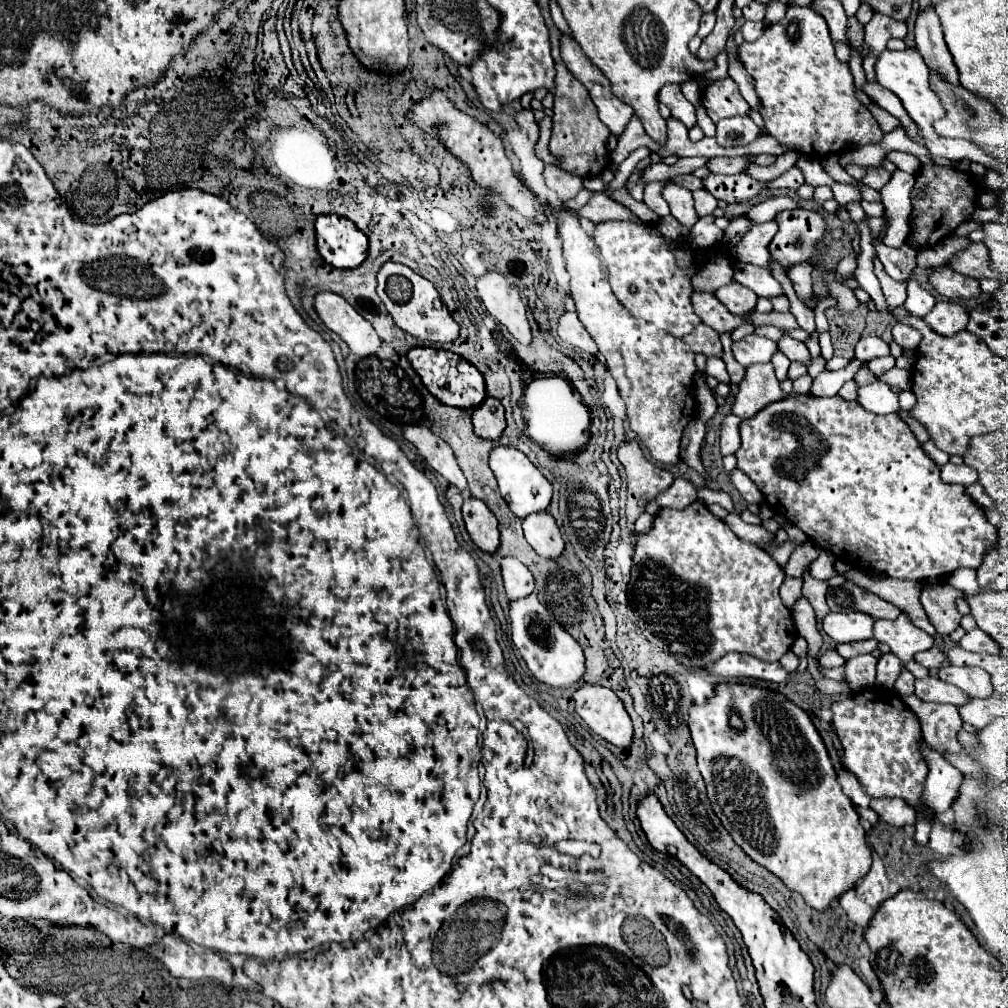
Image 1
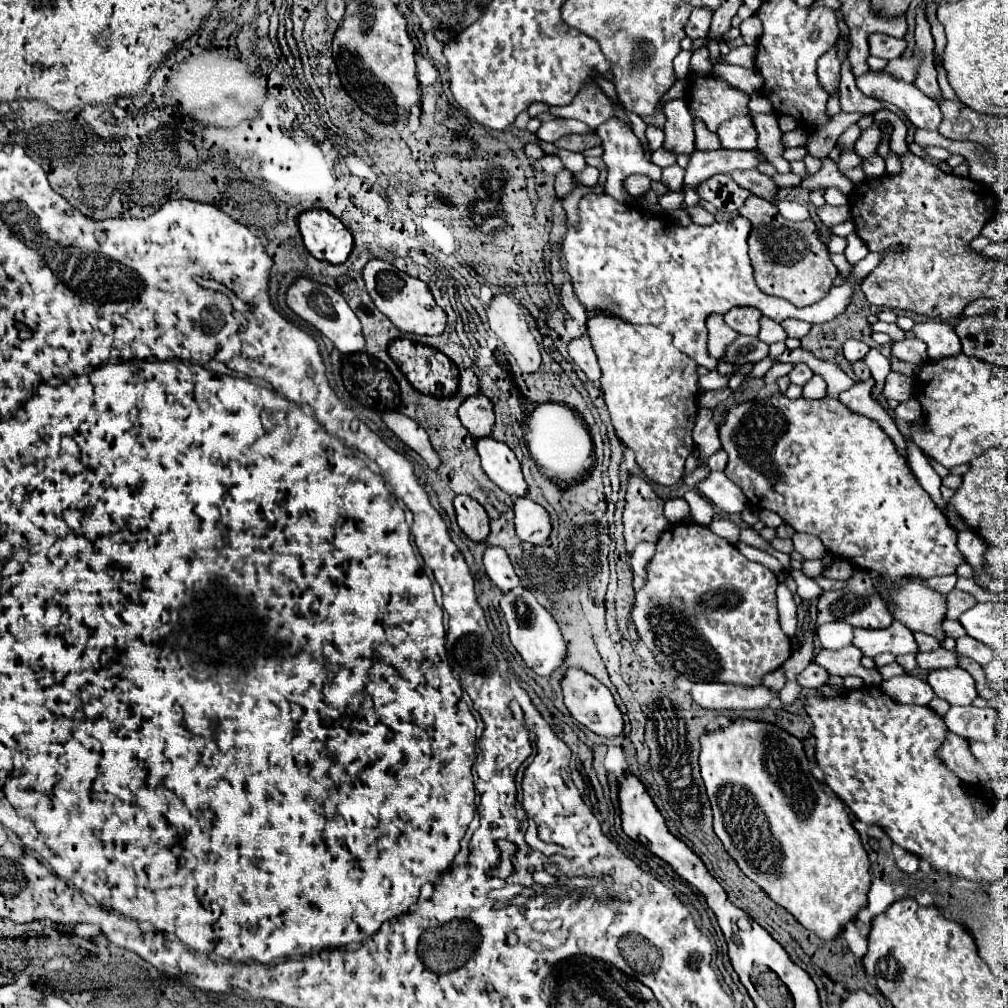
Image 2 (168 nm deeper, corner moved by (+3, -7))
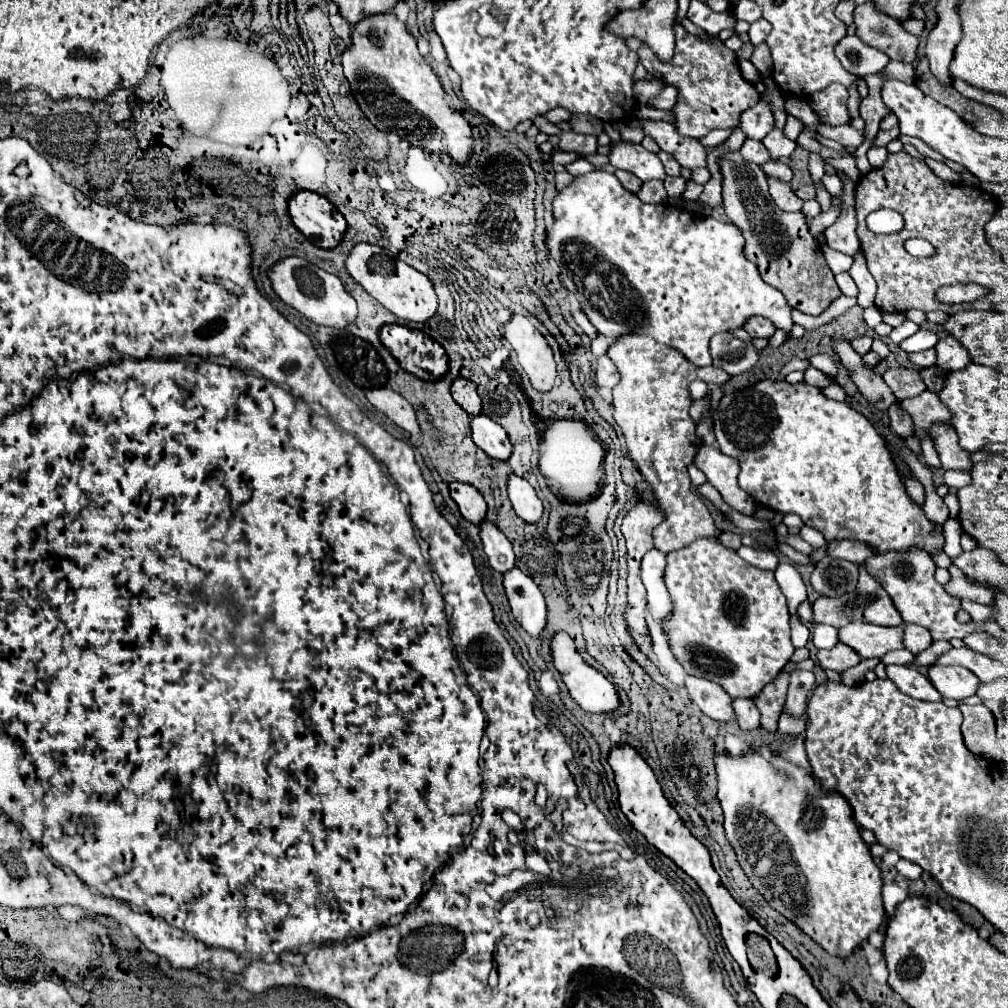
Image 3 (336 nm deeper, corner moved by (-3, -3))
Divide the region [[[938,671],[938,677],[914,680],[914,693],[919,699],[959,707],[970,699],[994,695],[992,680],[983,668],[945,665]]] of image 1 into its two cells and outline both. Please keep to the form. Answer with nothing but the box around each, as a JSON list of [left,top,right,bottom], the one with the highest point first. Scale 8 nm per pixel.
[[938,665,994,699],[914,675,970,707]]

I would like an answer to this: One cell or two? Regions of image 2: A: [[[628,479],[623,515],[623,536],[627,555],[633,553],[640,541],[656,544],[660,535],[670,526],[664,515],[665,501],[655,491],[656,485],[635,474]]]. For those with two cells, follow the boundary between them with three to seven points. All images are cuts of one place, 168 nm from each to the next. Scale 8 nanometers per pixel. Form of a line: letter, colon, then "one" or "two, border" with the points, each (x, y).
A: one

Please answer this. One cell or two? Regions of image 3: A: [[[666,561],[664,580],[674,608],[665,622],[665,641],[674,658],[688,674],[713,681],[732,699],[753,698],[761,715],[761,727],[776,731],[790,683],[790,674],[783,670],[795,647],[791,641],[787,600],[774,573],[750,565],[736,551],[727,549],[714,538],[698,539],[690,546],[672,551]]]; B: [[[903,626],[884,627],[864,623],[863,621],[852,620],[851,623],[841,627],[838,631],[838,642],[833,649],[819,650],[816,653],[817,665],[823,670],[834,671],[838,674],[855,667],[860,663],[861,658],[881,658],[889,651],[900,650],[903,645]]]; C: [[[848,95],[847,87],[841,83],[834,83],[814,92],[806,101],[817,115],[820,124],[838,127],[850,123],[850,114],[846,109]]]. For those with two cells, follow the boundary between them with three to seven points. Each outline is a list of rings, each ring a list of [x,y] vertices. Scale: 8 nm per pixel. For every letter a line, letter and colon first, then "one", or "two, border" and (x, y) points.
A: two, border (782, 671), (766, 684), (753, 698)
B: two, border (839, 642), (849, 646), (860, 658)
C: one

